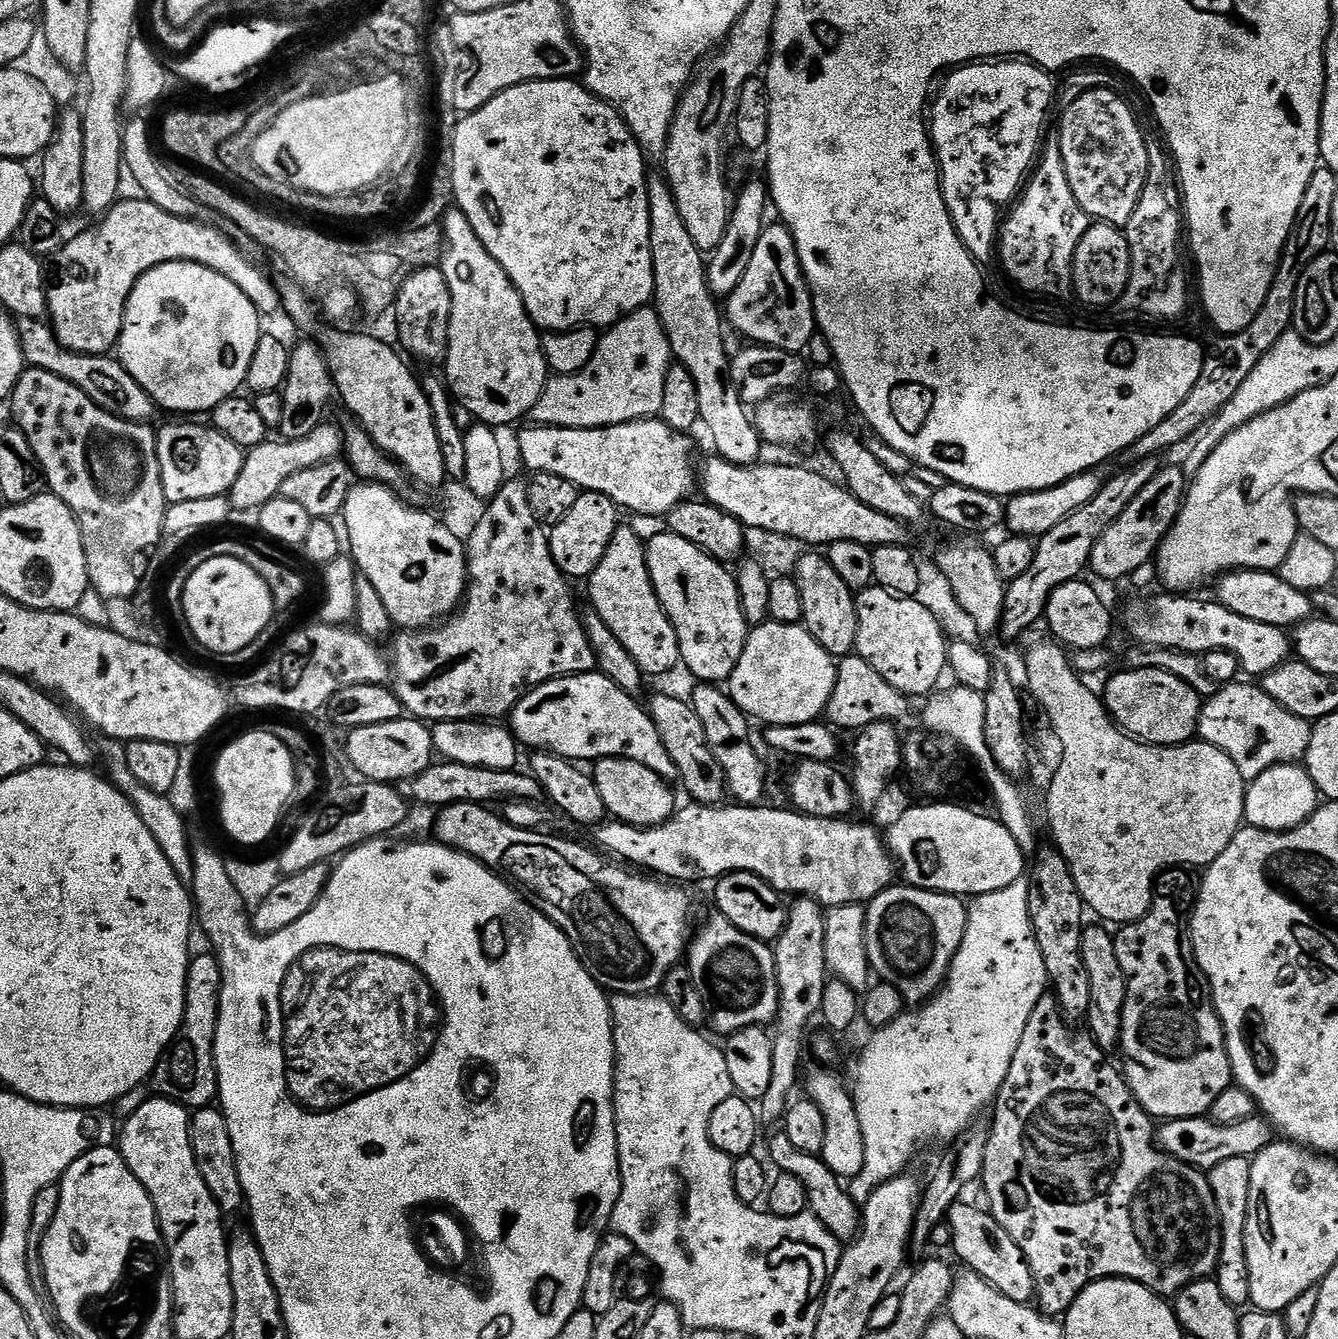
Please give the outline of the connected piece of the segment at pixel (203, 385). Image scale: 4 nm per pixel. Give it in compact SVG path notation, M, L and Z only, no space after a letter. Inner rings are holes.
M175 260L169 264L158 266L146 274L142 274L142 278L138 278L134 290L128 296L128 305L124 311L124 325L120 331L118 359L124 365L124 369L139 382L142 390L146 390L146 394L150 394L152 403L163 411L165 408L168 412L204 412L204 414L208 414L218 406L218 402L237 395L245 387L250 370L250 358L254 358L254 346L258 346L262 335L260 323L262 323L262 317L257 312L254 302L250 302L250 298L246 298L246 294L242 294L242 290L238 290L238 286L234 286L234 282L230 282L230 278L222 278L222 274L218 274L201 264L192 264L188 260Z

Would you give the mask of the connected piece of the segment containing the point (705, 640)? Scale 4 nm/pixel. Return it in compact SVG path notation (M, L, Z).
M667 530L648 540L646 551L652 585L678 634L683 667L688 667L697 681L723 685L738 666L750 631L742 614L735 575L727 572L721 561Z

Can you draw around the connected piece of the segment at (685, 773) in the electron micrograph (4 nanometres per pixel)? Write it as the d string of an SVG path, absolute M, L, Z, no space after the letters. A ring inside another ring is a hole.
M660 692L646 704L646 711L658 730L658 738L662 738L662 746L666 746L666 754L674 758L680 771L679 783L684 784L685 790L692 795L689 797L697 804L723 805L728 796L726 774L718 758L714 758L714 750L710 750L706 742L706 730L698 714L694 714L691 703L687 699L679 700L676 696Z

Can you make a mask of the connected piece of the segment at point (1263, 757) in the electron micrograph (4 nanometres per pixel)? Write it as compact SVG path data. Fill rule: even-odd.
M1233 682L1217 689L1215 695L1207 697L1201 705L1200 718L1197 724L1199 737L1210 745L1222 750L1238 767L1238 772L1246 782L1251 782L1259 774L1276 764L1297 763L1307 752L1311 742L1313 725L1304 719L1290 714L1276 699L1270 698L1259 685Z

